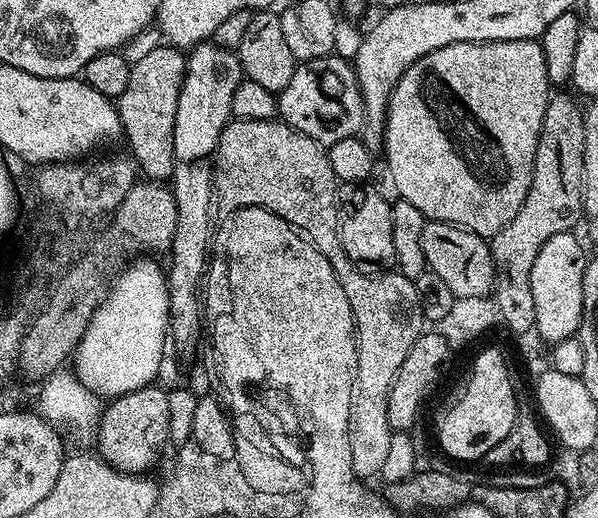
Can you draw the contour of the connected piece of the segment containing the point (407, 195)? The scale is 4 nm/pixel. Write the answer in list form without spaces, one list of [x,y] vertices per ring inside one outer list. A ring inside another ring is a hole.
[[[473,40],[456,42],[440,50],[432,50],[432,54],[420,58],[406,71],[390,96],[390,106],[384,125],[384,148],[386,144],[386,168],[390,171],[390,180],[398,191],[397,195],[412,202],[412,206],[416,206],[416,210],[420,210],[427,221],[439,220],[445,224],[454,224],[458,228],[466,228],[469,232],[475,232],[477,236],[493,238],[501,228],[508,227],[512,218],[516,218],[516,210],[520,210],[524,198],[528,198],[540,126],[544,122],[544,110],[551,95],[552,85],[548,78],[546,59],[538,40],[495,40],[493,43]]]

